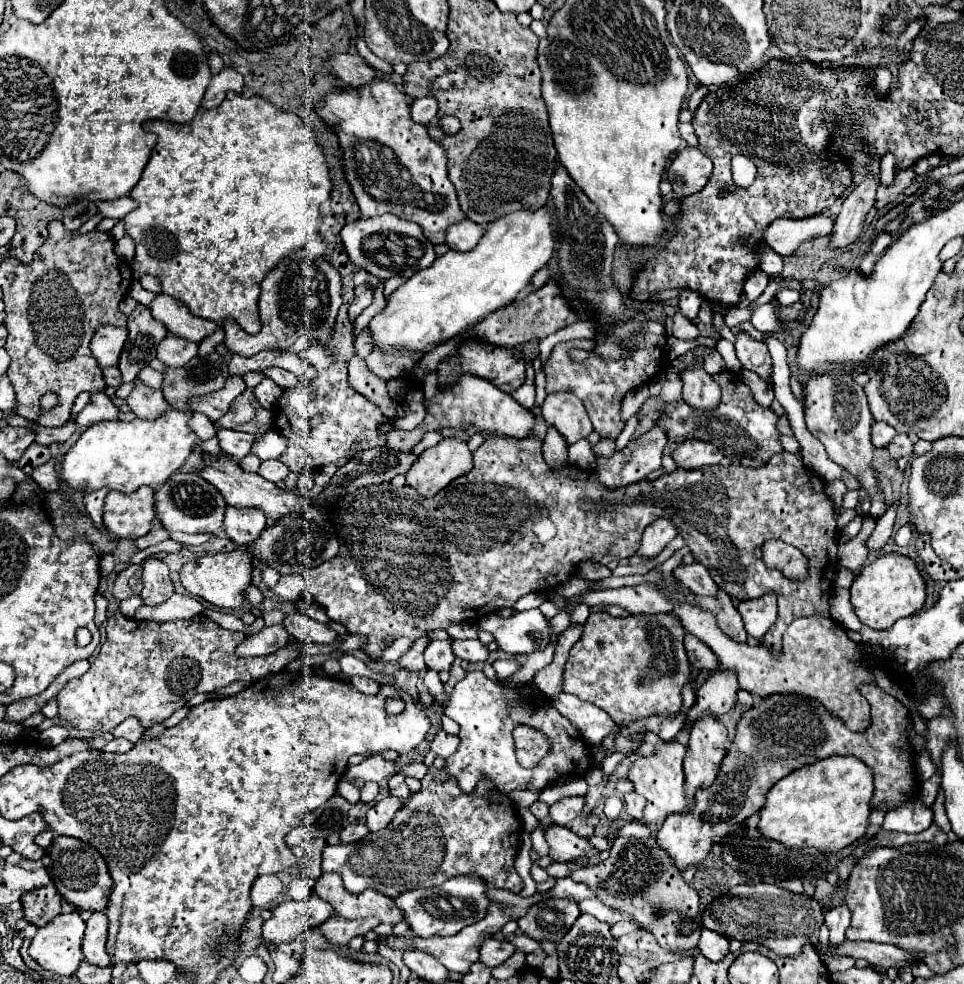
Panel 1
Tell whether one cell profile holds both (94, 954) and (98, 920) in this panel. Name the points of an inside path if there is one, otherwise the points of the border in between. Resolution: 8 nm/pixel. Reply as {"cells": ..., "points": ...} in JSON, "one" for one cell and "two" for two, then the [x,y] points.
{"cells":"one","points":[[93,937]]}

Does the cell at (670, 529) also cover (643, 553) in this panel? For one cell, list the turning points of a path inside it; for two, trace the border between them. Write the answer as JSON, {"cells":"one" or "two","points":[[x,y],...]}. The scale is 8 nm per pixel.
{"cells":"one","points":[[657,540]]}

